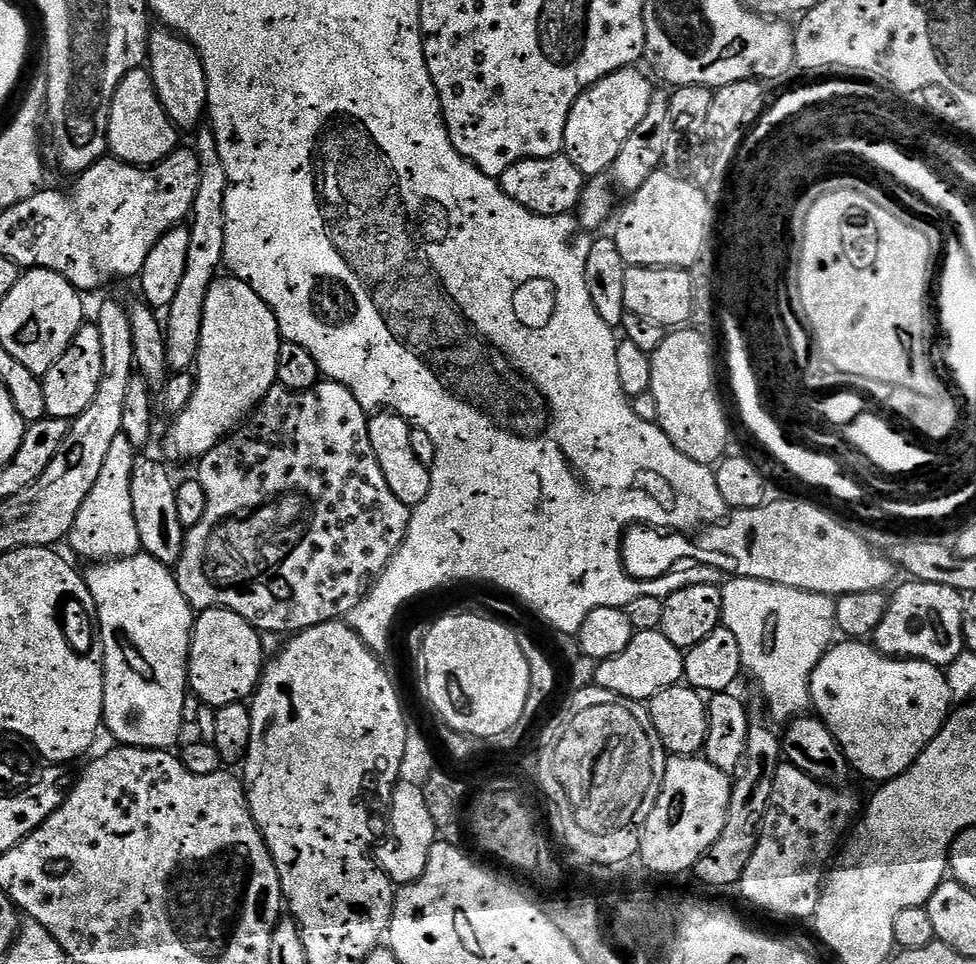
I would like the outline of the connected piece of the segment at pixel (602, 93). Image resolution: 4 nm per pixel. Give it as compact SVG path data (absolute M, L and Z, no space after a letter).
M623 68L590 86L576 99L566 118L563 155L578 166L585 178L605 175L618 158L622 146L626 146L626 138L630 138L642 118L646 118L654 85L636 71L640 70Z

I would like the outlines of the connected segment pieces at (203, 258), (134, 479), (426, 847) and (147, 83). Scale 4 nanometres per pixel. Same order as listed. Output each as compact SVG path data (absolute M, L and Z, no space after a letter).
M202 126L195 131L194 151L199 162L198 193L195 195L189 228L191 230L186 271L178 293L166 312L164 322L167 362L171 371L189 371L194 365L200 348L201 320L204 317L205 298L209 286L223 265L225 252L225 190L228 189L226 168L222 164L217 138L211 127Z
M146 454L137 455L131 474L131 498L135 521L138 523L140 545L147 555L174 568L181 560L186 535L186 529L178 517L177 487L164 465L144 455Z
M397 783L392 792L392 840L396 848L379 849L378 863L393 885L403 886L422 878L430 850L438 842L436 819L430 816L426 806L424 789L418 784Z
M139 67L126 74L126 78L118 82L118 90L110 106L108 152L115 159L123 160L125 164L151 166L176 151L176 135L178 129L161 106L156 87L152 85L151 71Z

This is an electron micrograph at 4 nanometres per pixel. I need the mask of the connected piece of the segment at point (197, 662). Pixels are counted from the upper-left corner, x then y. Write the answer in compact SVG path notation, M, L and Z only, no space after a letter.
M205 608L192 625L192 645L188 651L190 692L201 705L213 709L247 701L255 693L266 667L261 633L234 610Z

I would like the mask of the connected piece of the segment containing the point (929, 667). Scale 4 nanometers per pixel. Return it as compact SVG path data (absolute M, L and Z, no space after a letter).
M856 638L843 642L845 644L833 643L814 670L810 682L812 708L840 743L853 773L861 772L866 779L875 782L893 780L916 761L926 746L930 746L953 711L954 701L945 669L925 660L885 656L871 643Z

